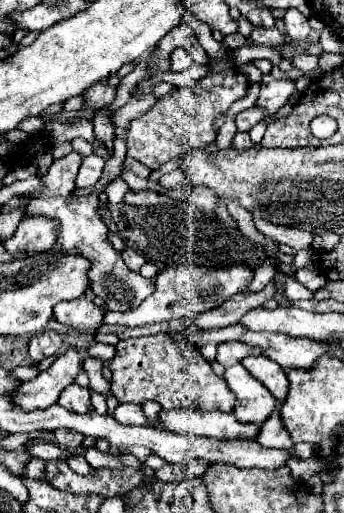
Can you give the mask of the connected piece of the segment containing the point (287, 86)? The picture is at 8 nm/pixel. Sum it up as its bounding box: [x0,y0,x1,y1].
[256,74,296,118]

